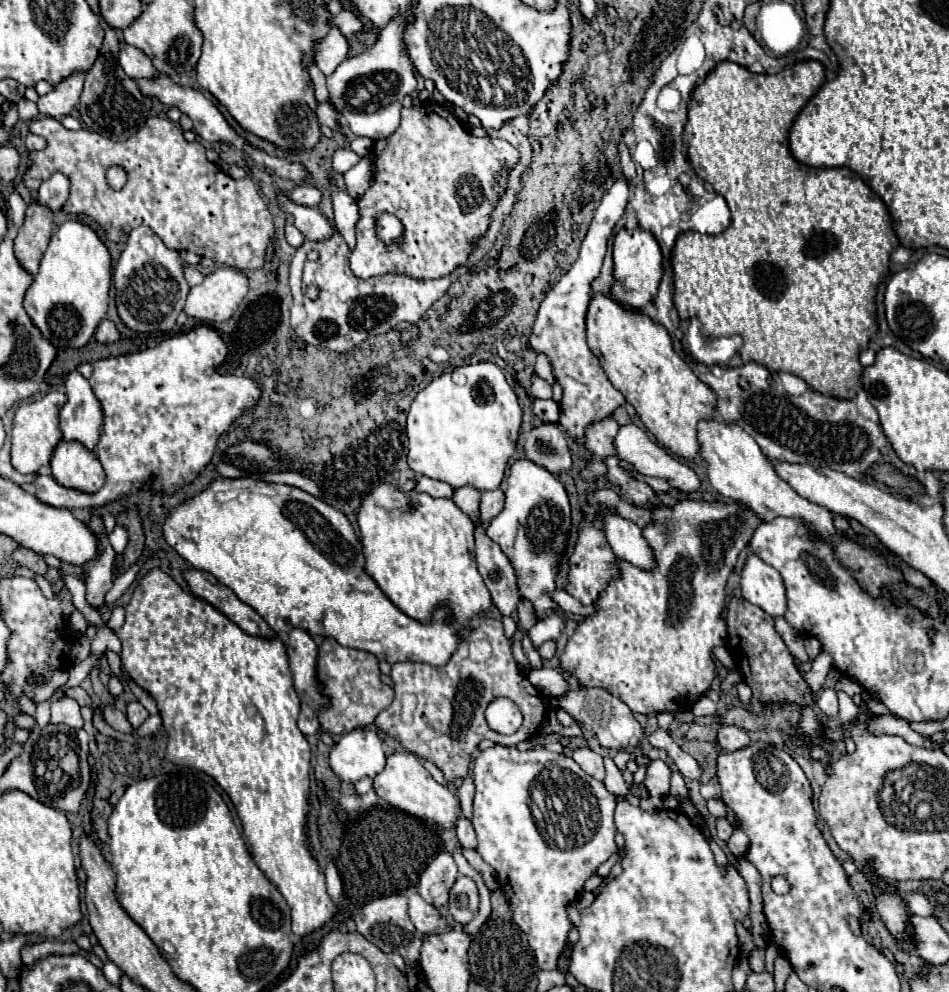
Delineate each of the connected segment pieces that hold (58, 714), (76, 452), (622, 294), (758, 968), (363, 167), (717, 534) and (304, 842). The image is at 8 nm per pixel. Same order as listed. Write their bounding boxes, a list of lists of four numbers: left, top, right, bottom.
[[50,697,84,729],[50,441,106,493],[612,229,662,309],[750,949,764,973],[344,157,373,199],[560,499,764,713],[118,569,340,937]]

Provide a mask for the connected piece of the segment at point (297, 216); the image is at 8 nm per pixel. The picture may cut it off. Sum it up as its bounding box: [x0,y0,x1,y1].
[276,193,332,241]

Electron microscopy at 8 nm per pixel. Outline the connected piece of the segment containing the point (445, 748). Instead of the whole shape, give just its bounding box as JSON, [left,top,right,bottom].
[374,617,548,781]

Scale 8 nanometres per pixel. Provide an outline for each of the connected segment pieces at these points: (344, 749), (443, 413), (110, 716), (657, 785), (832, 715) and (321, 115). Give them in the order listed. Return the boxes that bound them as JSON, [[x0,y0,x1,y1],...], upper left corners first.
[[330,725,384,783],[408,361,522,491],[100,706,132,733],[644,759,670,797],[818,689,838,723],[316,103,340,133]]

